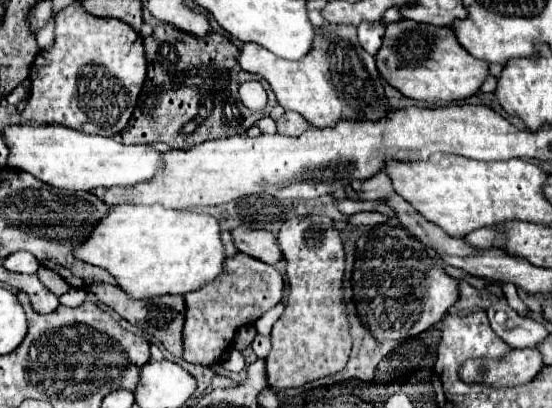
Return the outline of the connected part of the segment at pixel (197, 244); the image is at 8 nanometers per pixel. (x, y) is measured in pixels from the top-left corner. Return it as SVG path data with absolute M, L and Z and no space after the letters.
M115 206L113 214L107 214L93 234L75 250L75 256L87 264L109 270L131 298L153 298L163 294L185 296L217 278L227 258L221 242L221 226L215 216L189 210L167 210L163 206Z

